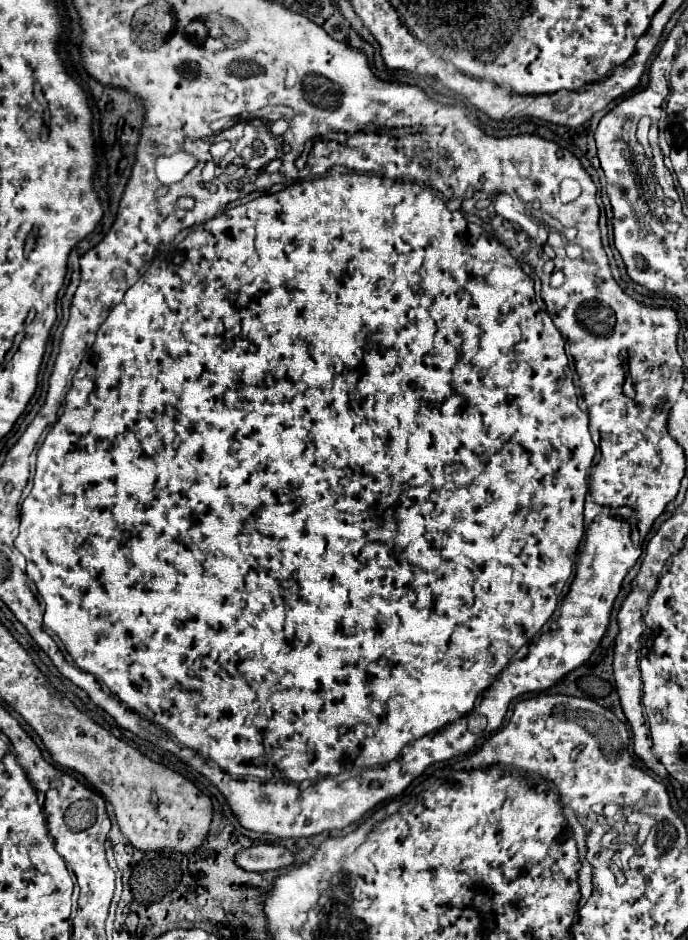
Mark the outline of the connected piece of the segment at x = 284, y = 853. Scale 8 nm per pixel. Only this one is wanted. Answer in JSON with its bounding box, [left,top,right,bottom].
[235,845,293,873]

